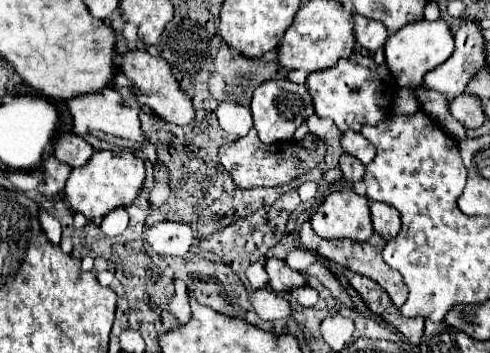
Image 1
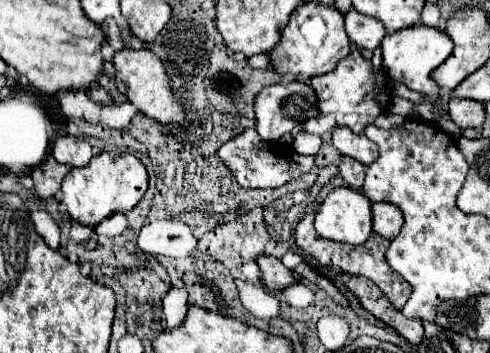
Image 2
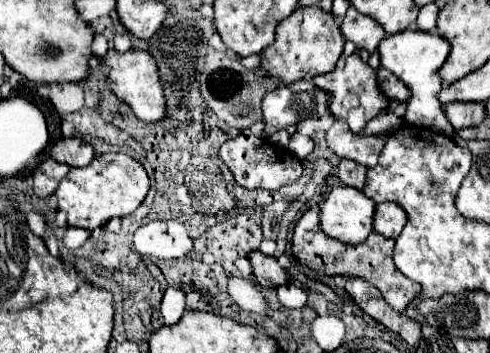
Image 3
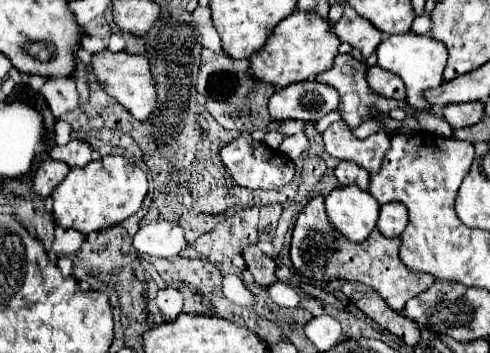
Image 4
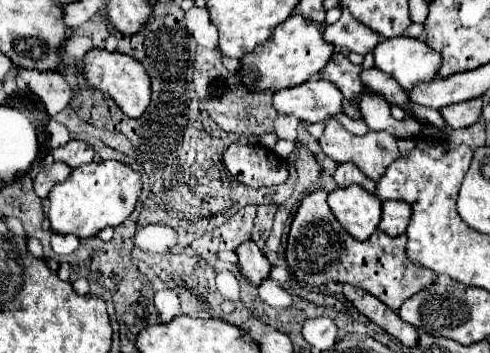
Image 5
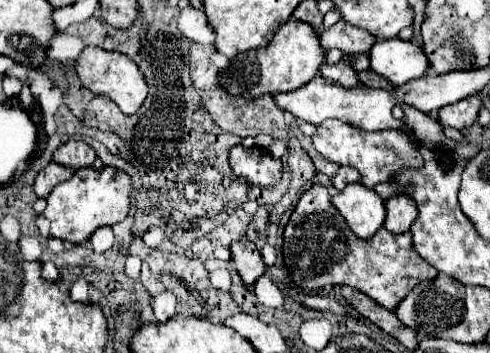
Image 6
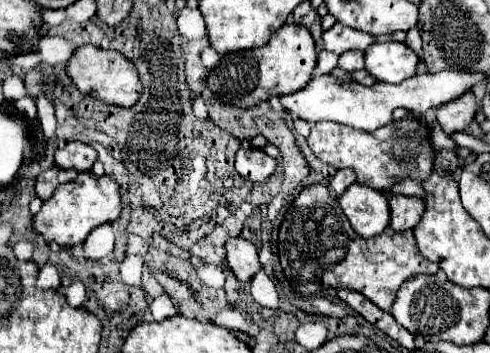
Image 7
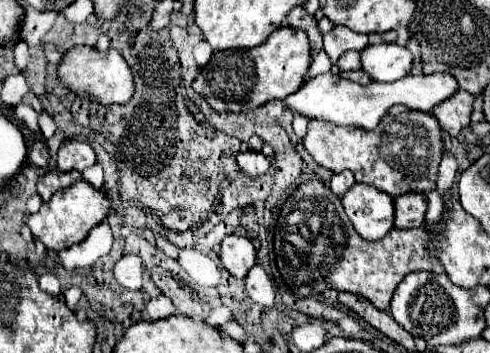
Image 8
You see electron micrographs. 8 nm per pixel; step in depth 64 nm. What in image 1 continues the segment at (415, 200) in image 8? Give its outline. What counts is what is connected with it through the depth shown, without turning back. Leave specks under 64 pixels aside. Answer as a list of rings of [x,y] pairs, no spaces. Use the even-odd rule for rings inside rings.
[[[370,202],[374,232],[386,240],[392,240],[400,232],[400,212],[384,202]]]

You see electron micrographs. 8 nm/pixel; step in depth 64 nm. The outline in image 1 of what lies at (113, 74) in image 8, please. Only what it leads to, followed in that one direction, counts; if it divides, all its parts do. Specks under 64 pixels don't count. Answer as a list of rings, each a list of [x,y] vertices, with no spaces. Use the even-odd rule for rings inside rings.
[[[130,50],[120,56],[120,72],[132,82],[132,90],[136,92],[136,102],[140,106],[150,108],[158,118],[172,122],[172,124],[188,124],[194,118],[194,108],[188,96],[180,92],[176,78],[172,76],[172,70],[168,62],[160,56],[150,56],[148,50]]]

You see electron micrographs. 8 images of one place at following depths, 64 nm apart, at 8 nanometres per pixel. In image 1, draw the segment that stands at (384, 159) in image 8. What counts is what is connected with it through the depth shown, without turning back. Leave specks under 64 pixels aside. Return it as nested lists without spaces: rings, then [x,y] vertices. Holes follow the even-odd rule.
[[[344,132],[340,136],[340,144],[342,144],[342,150],[354,158],[358,158],[362,164],[368,164],[374,160],[376,156],[376,148],[360,134],[360,132]]]

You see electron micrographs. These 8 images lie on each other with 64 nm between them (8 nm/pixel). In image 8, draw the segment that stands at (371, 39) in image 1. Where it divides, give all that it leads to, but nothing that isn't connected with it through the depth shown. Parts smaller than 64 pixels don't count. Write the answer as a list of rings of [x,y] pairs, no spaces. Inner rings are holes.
[[[332,28],[328,34],[324,34],[324,52],[332,60],[332,64],[338,62],[338,58],[348,50],[364,50],[368,46],[368,36],[360,36],[358,32],[348,32],[348,28]]]

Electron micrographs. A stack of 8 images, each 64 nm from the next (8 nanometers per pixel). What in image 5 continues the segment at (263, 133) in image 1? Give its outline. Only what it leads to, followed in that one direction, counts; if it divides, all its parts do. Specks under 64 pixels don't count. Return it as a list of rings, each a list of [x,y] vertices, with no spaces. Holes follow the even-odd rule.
[[[310,78],[308,82],[274,92],[278,114],[292,114],[302,122],[324,122],[330,116],[344,114],[344,96],[328,80]]]

